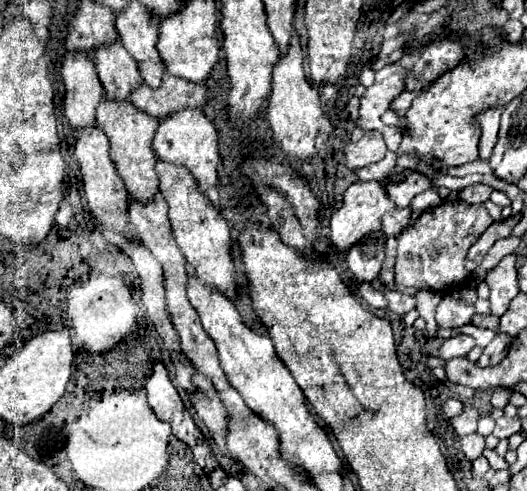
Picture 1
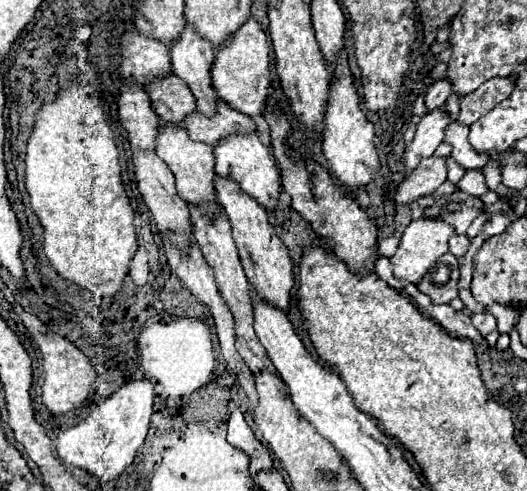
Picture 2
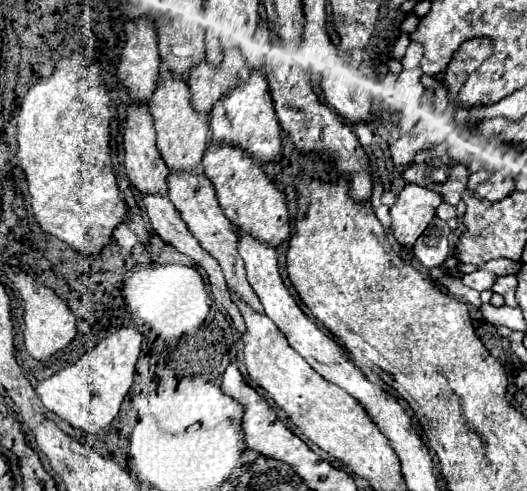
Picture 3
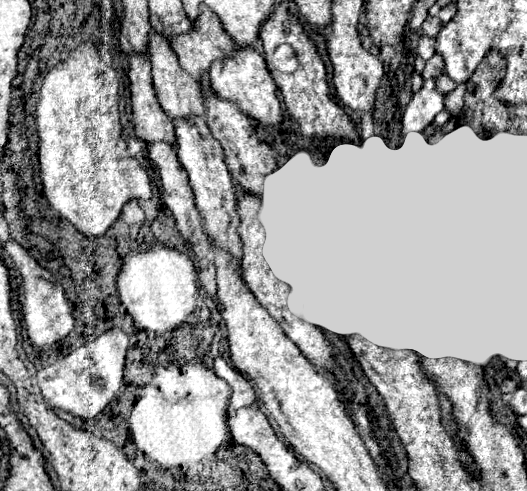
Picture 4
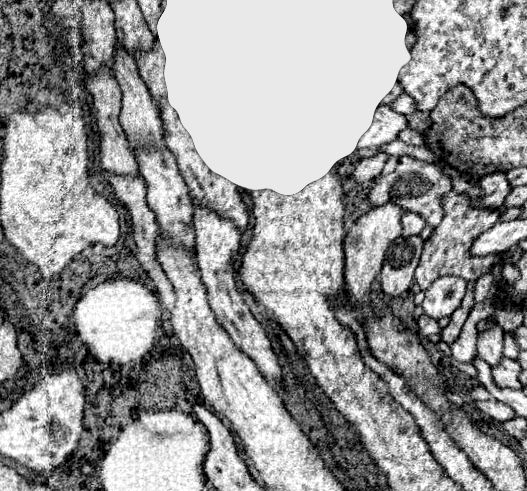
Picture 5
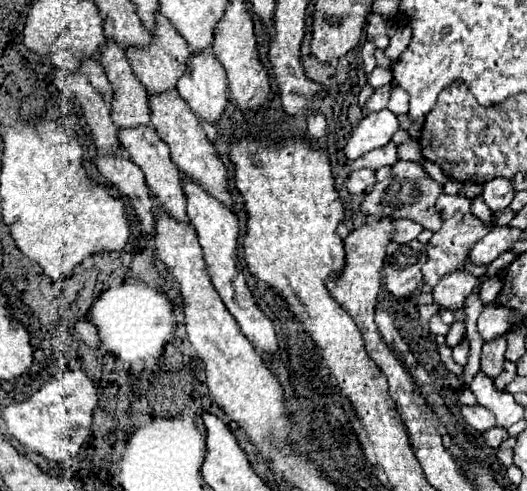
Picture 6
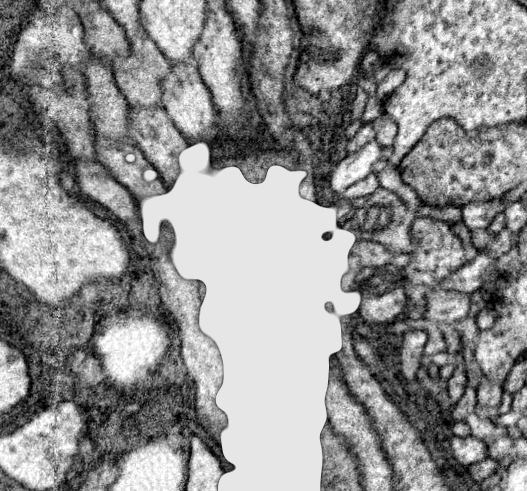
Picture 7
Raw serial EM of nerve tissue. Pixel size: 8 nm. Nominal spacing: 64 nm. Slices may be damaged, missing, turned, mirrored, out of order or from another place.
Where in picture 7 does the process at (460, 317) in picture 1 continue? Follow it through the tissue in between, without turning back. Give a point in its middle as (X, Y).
(489, 393)

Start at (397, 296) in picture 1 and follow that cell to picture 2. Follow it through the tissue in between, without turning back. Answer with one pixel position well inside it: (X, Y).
(485, 322)

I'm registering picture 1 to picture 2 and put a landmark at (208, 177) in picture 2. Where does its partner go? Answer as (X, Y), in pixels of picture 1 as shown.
(143, 145)

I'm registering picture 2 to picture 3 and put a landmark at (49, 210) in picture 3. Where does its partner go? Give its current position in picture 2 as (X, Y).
(60, 254)

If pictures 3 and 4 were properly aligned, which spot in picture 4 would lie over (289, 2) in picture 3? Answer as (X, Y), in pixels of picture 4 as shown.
(325, 2)

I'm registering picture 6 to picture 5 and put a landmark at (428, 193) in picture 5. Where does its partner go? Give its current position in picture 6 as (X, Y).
(428, 200)

